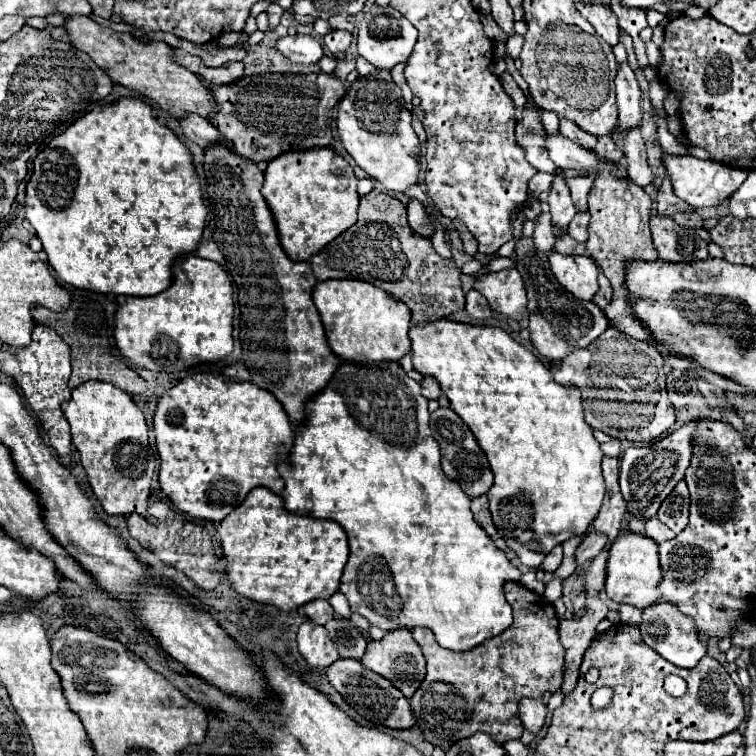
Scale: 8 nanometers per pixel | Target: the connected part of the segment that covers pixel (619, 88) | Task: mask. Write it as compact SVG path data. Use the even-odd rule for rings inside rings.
M627 62L619 64L615 76L615 92L619 106L619 128L631 128L641 124L641 90L635 80L635 74Z

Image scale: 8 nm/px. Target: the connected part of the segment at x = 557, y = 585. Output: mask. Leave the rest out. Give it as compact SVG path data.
M553 578L553 580L549 580L547 584L545 584L545 594L543 594L551 604L557 600L557 598L561 598L561 580L557 580L557 578Z

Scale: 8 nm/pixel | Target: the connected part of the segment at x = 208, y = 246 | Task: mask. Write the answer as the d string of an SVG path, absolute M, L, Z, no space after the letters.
M209 240L209 242L203 242L199 248L197 248L197 252L195 252L199 258L207 258L207 260L213 260L213 262L219 262L219 264L225 264L225 260L223 260L223 254L221 254L221 250L217 248L217 244L213 242L213 240Z

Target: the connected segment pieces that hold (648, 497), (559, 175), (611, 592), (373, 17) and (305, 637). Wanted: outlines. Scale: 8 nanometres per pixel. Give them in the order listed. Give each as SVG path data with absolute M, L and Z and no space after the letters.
M691 420L683 424L679 430L653 442L651 446L625 450L619 484L621 484L621 494L627 502L627 510L631 514L641 514L645 520L655 516L661 502L667 498L667 494L675 488L679 480L683 480L685 470L693 458L693 436L697 426L699 426L699 420Z
M555 172L555 178L553 178L551 188L549 188L549 206L551 206L553 226L557 226L561 230L567 230L567 224L573 220L577 210L571 202L569 186L567 186L567 180L565 180L563 172Z
M631 530L617 536L617 540L609 548L607 558L607 578L605 592L615 602L633 604L637 608L647 608L649 604L659 600L657 584L661 580L661 568L657 558L657 542L645 534L635 534Z
M389 6L375 8L375 10L363 14L363 20L361 20L359 32L357 32L357 50L375 68L391 70L395 64L407 60L407 56L411 54L411 50L415 46L415 40L417 40L415 26L409 20L405 20L403 14L391 10Z
M305 620L299 626L297 644L301 656L313 668L327 668L339 658L335 646L331 644L331 638L327 636L327 630L319 624L313 624L311 620Z

